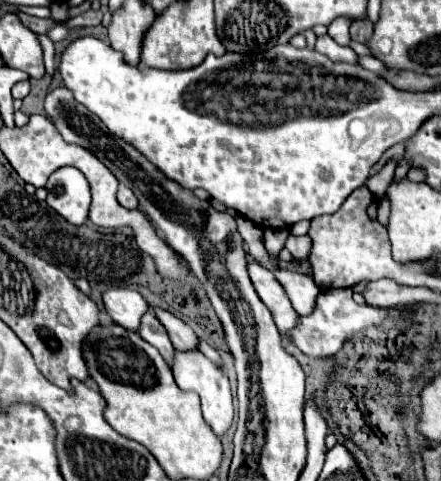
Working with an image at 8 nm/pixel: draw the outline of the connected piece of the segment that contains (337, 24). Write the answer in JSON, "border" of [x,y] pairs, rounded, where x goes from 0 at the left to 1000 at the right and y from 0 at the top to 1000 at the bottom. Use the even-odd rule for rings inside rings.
{"border":[[[766,35],[746,52],[746,73],[769,89],[769,94],[791,94],[796,77],[791,77],[791,52],[798,44],[782,35]]]}

